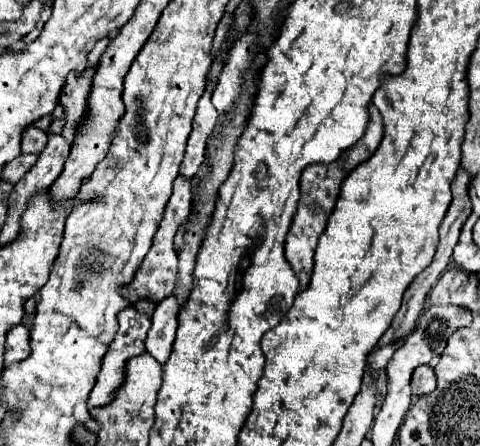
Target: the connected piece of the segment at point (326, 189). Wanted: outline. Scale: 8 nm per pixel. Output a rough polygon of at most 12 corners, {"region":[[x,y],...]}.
{"region":[[372,103],[368,129],[336,163],[308,165],[286,259],[310,283],[314,249],[340,183],[376,151],[382,115]]}

